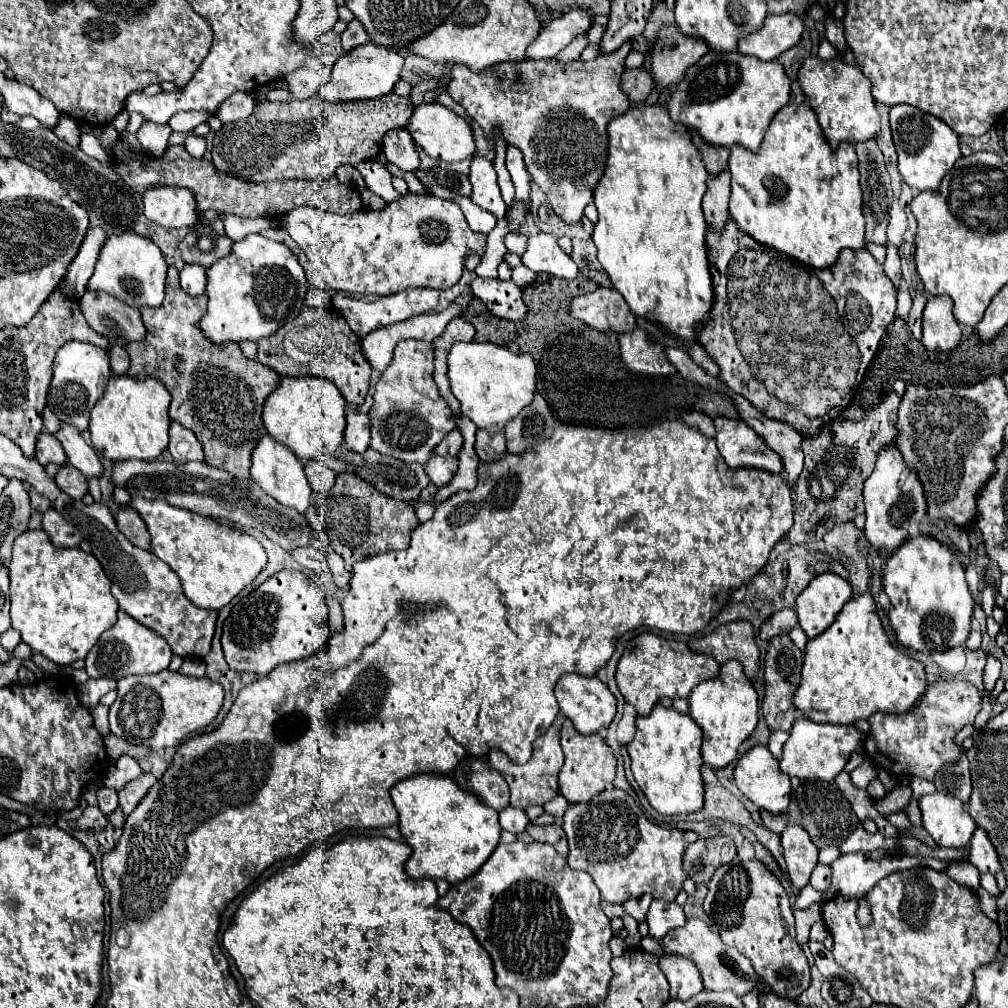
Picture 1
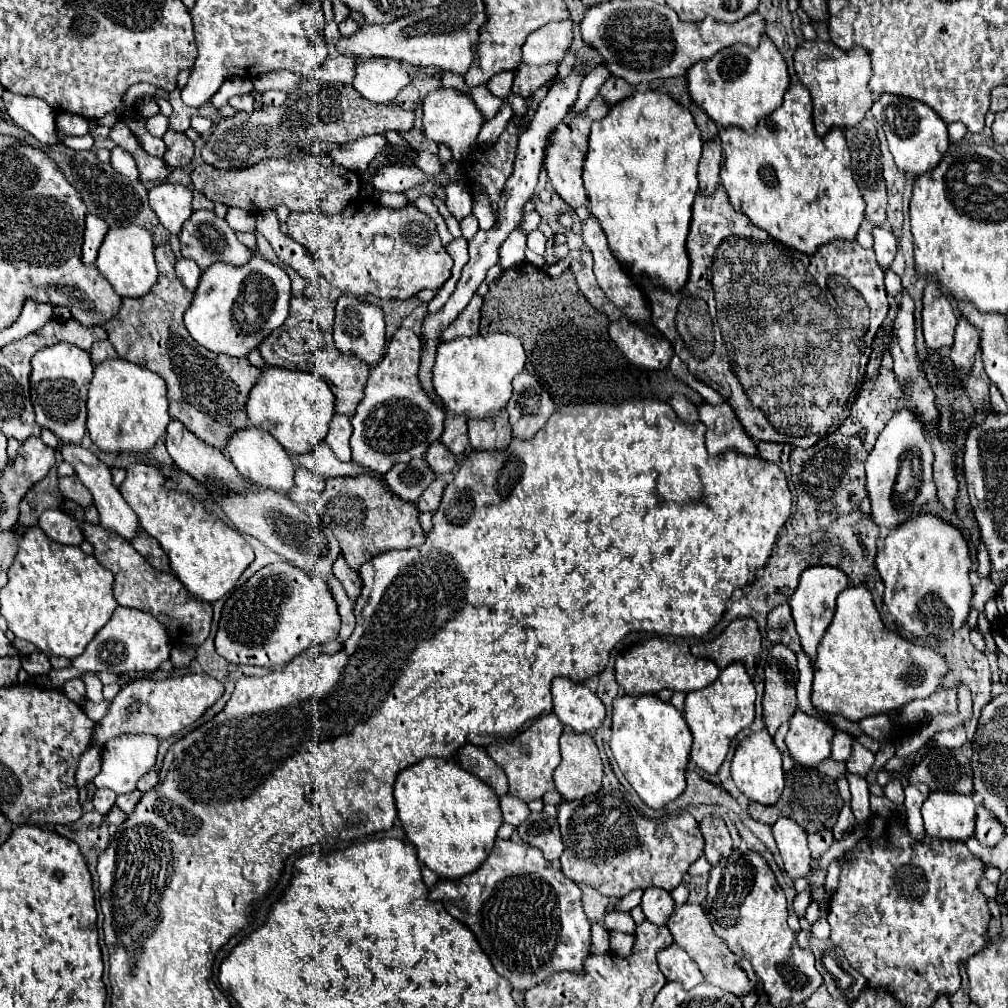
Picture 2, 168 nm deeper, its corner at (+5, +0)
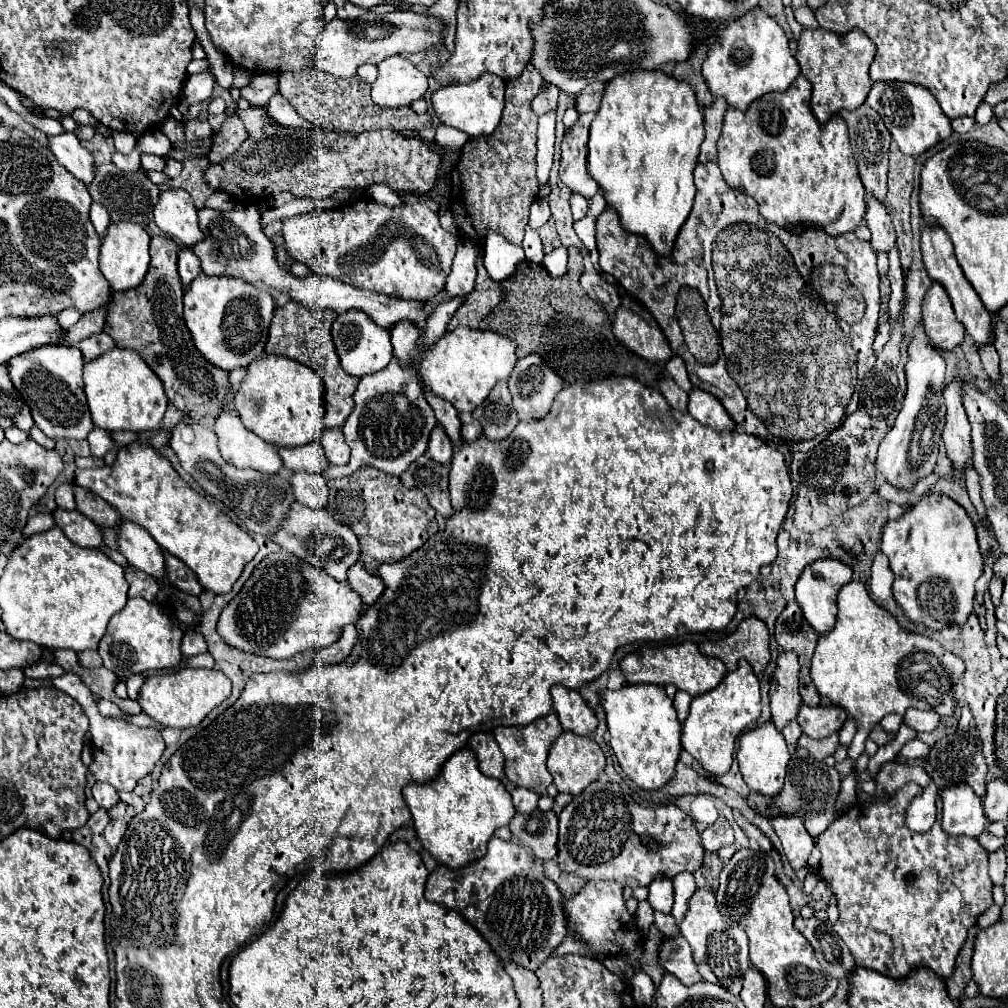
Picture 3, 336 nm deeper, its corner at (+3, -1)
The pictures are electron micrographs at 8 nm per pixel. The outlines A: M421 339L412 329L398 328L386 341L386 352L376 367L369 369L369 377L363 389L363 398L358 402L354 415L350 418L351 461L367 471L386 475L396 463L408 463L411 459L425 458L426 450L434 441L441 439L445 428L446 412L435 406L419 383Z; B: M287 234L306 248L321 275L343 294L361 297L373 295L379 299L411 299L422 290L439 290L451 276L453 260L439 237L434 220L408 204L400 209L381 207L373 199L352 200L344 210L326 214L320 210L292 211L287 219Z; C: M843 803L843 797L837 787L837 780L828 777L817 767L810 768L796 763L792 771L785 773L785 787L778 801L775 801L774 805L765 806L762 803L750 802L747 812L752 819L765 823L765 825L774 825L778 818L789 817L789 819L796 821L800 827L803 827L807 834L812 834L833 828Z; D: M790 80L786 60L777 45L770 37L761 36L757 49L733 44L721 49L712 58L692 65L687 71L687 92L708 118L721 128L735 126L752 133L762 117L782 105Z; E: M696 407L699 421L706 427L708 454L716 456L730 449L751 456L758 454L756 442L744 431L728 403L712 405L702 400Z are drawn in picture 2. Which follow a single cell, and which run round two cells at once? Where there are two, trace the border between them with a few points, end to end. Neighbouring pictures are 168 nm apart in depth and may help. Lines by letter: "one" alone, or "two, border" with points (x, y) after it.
A: one
B: one
C: one
D: one
E: one

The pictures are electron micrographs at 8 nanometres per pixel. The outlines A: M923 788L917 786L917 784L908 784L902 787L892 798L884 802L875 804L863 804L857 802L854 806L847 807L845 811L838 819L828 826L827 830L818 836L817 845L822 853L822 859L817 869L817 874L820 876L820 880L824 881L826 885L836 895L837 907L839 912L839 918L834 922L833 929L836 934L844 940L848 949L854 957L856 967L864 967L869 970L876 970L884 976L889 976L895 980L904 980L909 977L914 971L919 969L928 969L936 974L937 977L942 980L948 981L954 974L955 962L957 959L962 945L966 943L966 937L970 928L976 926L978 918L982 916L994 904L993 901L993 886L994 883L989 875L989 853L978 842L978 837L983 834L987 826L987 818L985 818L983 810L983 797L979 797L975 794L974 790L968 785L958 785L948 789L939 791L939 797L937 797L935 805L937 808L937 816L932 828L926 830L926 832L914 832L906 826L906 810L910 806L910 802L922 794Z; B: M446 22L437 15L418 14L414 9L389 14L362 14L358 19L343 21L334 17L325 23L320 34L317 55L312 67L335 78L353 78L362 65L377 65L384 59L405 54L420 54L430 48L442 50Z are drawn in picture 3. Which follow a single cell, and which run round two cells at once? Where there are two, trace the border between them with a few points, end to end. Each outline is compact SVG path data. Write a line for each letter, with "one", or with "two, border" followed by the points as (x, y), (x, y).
A: two, border (940, 797), (941, 828), (950, 836), (963, 835), (977, 839)
B: one

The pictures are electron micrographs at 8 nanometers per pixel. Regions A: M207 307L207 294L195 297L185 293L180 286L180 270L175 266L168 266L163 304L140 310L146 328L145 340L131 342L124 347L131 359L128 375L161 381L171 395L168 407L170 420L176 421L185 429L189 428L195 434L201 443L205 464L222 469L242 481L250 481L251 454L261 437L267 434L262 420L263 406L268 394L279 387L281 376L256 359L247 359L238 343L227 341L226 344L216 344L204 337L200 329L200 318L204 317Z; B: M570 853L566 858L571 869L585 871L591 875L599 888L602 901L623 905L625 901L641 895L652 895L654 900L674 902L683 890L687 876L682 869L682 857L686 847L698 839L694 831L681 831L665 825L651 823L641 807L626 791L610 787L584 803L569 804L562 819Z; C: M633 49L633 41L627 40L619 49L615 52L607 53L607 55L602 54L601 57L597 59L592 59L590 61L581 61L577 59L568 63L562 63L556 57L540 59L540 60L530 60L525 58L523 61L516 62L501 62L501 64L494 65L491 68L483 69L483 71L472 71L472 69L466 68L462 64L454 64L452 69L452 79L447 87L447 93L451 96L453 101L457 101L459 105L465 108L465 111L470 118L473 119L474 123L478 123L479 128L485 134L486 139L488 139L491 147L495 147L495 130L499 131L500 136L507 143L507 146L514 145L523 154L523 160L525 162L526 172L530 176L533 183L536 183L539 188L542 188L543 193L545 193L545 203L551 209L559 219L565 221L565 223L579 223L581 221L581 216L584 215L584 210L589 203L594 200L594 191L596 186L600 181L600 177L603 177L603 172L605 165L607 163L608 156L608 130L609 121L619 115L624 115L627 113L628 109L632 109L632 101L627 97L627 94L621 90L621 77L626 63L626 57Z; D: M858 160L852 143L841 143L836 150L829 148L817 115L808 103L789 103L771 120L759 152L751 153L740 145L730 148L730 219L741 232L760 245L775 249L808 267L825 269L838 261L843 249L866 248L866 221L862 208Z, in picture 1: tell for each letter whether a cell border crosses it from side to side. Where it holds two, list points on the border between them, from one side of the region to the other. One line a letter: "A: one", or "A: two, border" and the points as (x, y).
A: one
B: one
C: one
D: one

